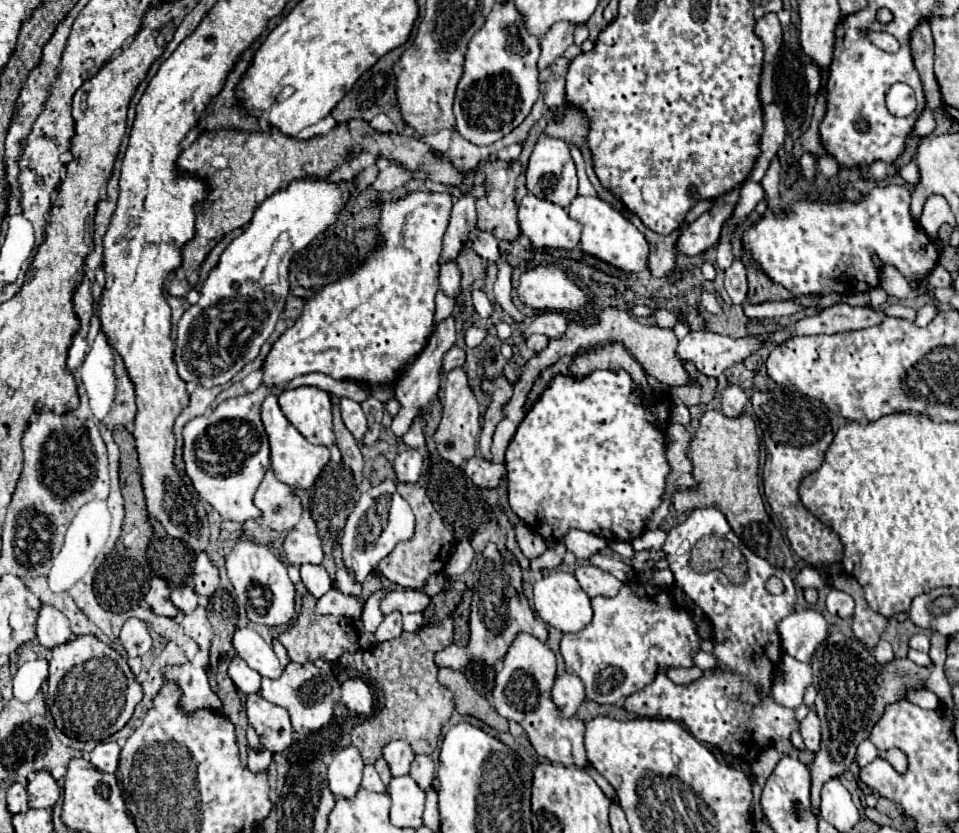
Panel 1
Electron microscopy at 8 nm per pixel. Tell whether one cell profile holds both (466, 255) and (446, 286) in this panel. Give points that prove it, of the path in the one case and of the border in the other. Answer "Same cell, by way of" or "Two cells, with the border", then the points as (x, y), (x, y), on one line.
Two cells, with the border (456, 259), (457, 266), (461, 271), (461, 283), (459, 286), (459, 290), (461, 291)

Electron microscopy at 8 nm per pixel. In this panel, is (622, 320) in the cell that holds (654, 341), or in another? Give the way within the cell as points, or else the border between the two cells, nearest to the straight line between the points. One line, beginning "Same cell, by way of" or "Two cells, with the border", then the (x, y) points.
Same cell, by way of (639, 330)

